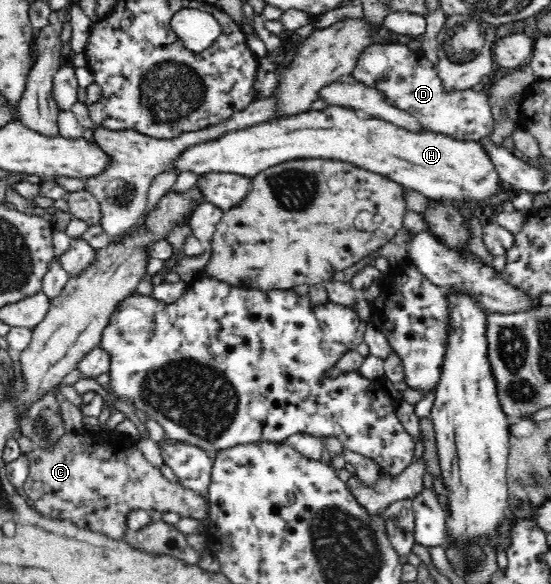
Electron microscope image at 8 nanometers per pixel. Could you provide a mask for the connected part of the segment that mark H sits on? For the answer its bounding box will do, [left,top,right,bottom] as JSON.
[164,105,505,208]

